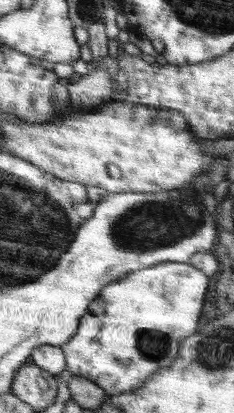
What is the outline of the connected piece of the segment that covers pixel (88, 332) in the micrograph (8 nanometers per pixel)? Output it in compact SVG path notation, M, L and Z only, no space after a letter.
M187 262L154 264L129 274L115 284L107 284L95 298L95 304L89 304L87 314L79 319L75 336L60 346L65 353L66 370L88 378L103 388L107 395L131 392L143 386L159 368L169 366L177 358L180 344L197 332L209 282L209 275Z

